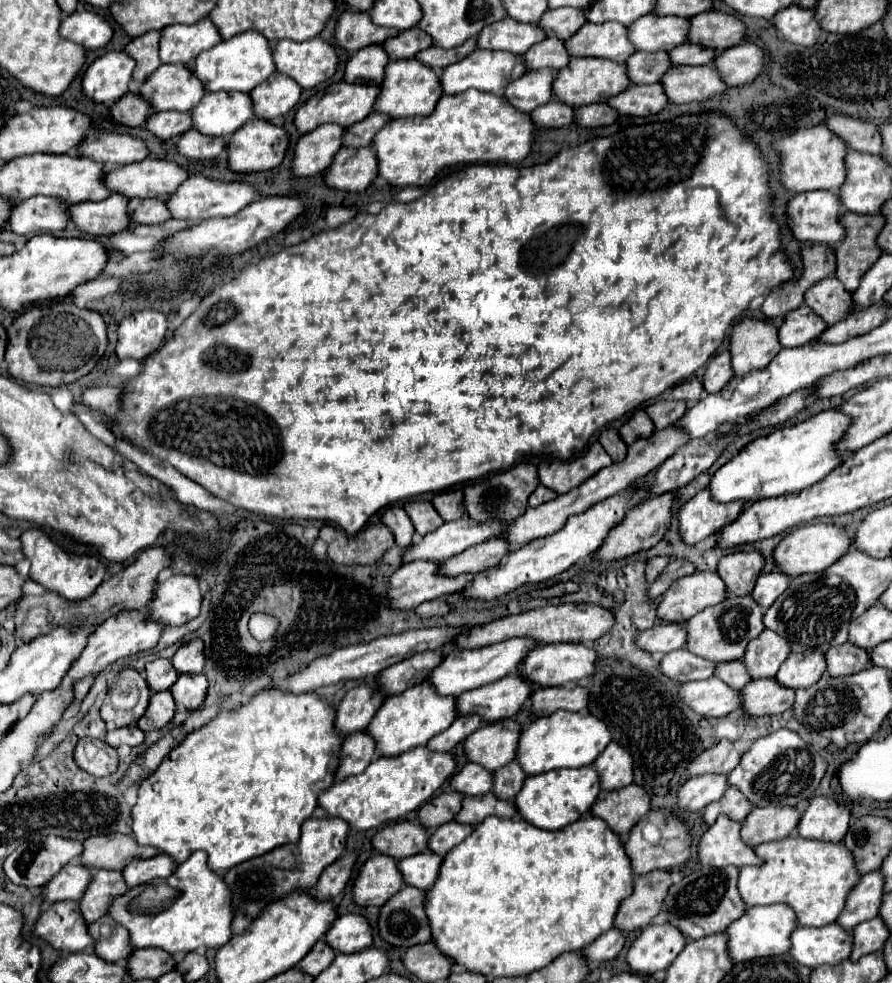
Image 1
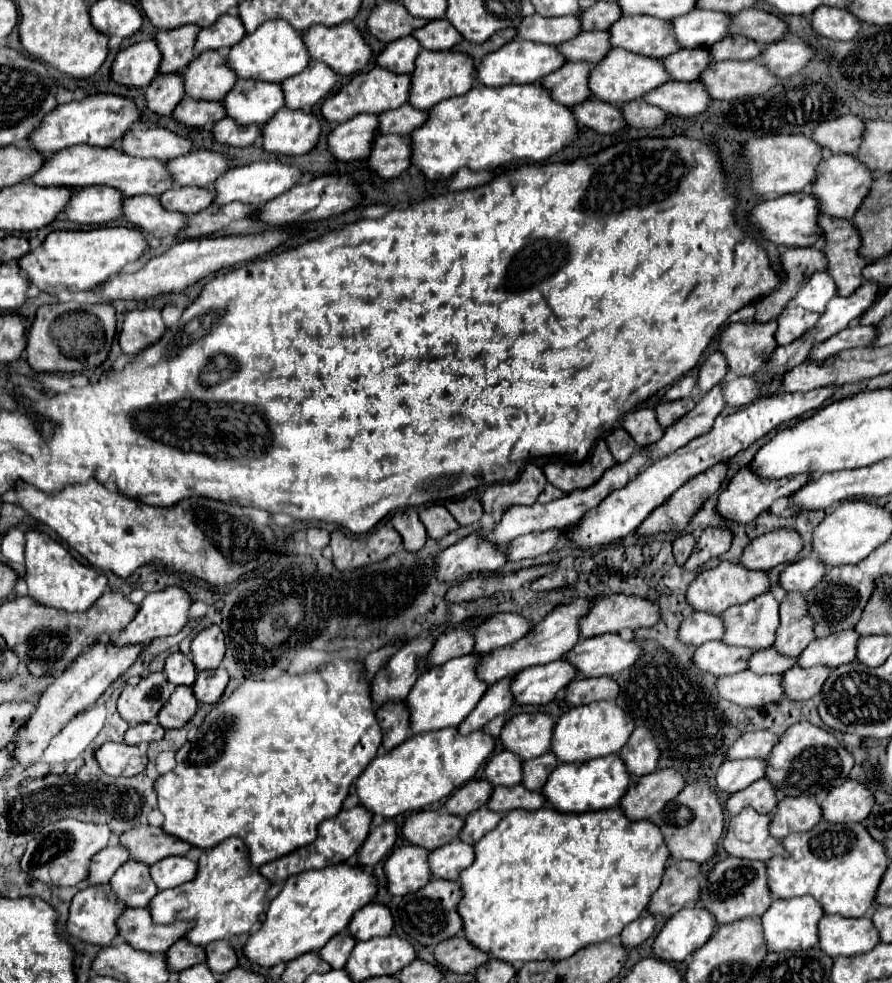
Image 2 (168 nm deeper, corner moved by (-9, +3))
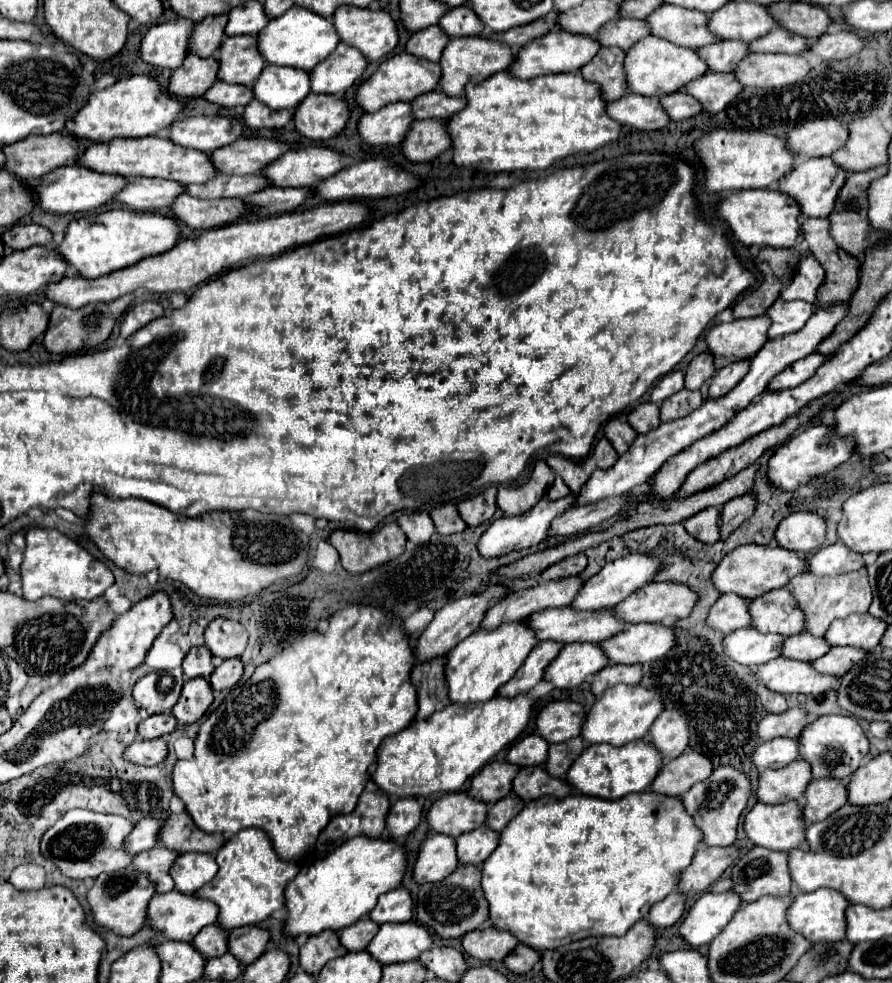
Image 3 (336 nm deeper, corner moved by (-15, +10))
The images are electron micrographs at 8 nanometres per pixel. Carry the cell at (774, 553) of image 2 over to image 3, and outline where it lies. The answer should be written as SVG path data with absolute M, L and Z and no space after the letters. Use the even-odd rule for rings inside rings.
M794 512L778 524L774 532L774 540L780 548L806 554L822 546L824 532L826 532L826 524L820 514Z

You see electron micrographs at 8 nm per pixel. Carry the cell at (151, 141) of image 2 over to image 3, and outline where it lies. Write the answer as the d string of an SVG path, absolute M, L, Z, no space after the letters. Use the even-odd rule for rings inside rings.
M226 116L182 118L170 126L170 140L184 148L212 152L242 136L242 122Z

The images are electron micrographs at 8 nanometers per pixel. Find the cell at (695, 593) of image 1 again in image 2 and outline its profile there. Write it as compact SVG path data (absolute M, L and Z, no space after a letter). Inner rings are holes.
M722 561L720 565L702 571L694 583L690 583L688 587L688 599L690 605L696 611L706 611L706 613L714 613L714 615L722 615L728 607L732 605L742 605L762 593L766 593L770 589L770 579L768 579L768 571L746 571L744 565L734 565L728 561Z

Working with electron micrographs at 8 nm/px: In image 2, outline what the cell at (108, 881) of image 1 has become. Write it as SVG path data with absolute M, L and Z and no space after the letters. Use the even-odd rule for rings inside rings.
M126 861L110 879L112 891L122 899L128 907L148 907L158 887L154 889L154 881L150 877L150 865L140 861Z

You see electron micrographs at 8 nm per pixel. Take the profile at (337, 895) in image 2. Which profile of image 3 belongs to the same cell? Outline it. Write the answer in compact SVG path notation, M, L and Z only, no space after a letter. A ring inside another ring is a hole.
M356 836L348 842L344 842L342 846L338 846L334 852L326 854L326 856L310 856L300 864L300 872L298 876L286 886L284 890L284 900L286 900L286 920L282 926L282 934L288 938L298 938L300 934L306 936L316 936L324 930L332 930L338 932L354 922L358 922L360 918L364 918L378 902L378 896L384 892L394 890L402 876L404 876L404 868L406 868L406 854L404 850L386 838L366 838L366 836Z

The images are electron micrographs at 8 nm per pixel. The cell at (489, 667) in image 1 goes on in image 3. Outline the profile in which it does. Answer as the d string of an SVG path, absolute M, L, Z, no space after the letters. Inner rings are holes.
M630 554L626 558L614 560L614 562L606 564L598 574L594 574L592 578L588 578L582 584L582 588L578 590L578 594L572 600L570 608L576 608L576 610L614 608L618 602L622 602L632 592L636 592L640 586L648 584L658 570L660 570L660 560L658 558L652 558L652 556L644 556L644 554Z

